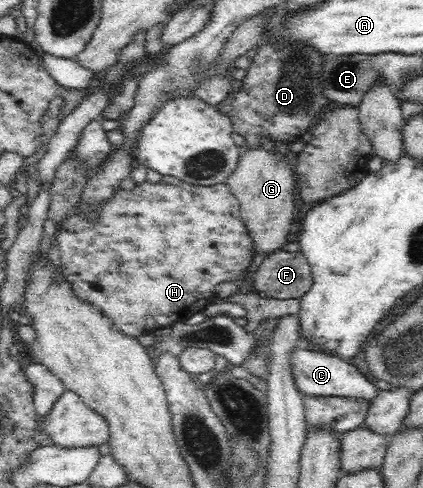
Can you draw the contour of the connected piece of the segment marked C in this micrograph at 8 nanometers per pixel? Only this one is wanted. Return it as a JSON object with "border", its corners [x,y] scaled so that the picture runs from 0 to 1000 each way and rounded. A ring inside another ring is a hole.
{"border":[[[714,705],[702,711],[702,717],[693,717],[688,758],[702,795],[714,807],[728,811],[839,814],[877,824],[894,805],[894,795],[823,738],[811,740],[797,730],[730,717]]]}

